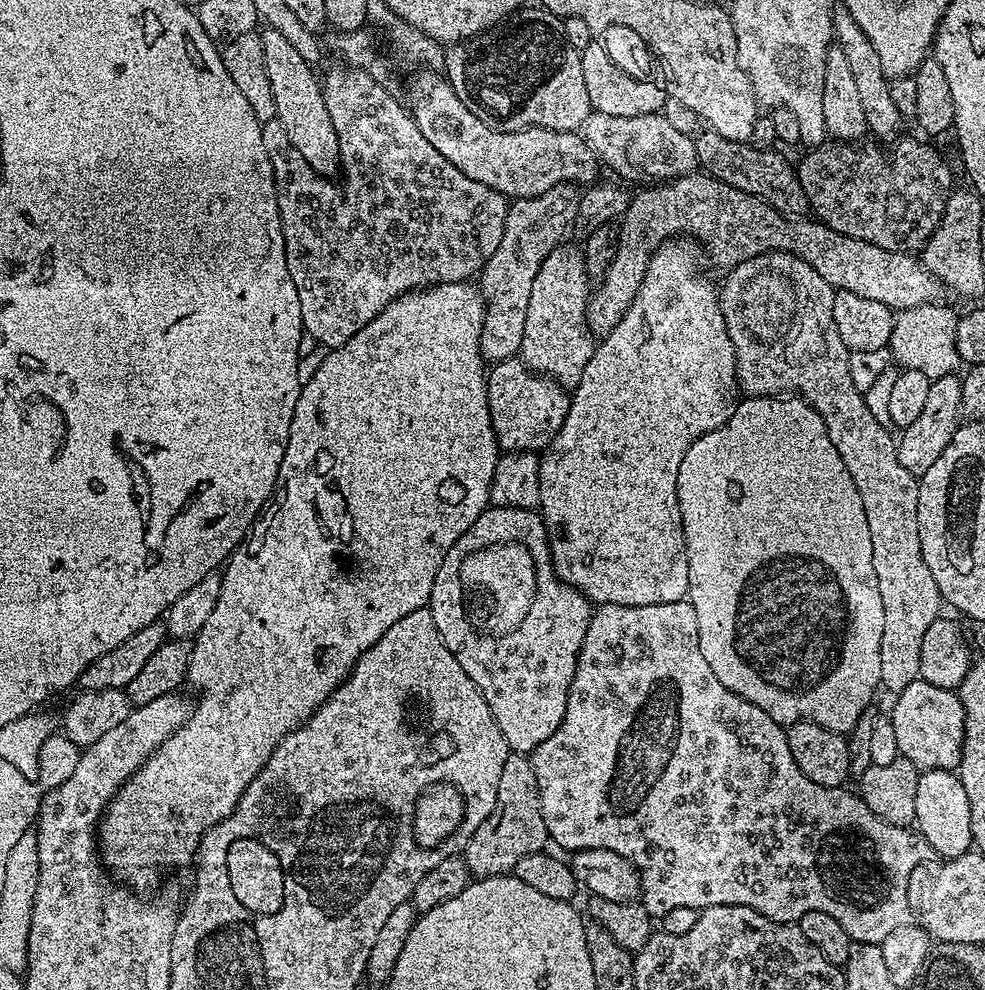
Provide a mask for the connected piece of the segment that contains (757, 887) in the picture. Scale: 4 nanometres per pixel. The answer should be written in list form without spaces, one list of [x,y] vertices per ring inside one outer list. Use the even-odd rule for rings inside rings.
[[[687,598],[678,602],[629,608],[601,604],[593,611],[574,678],[570,682],[566,714],[558,730],[554,730],[546,742],[531,752],[530,759],[534,778],[538,778],[540,809],[548,836],[568,848],[569,853],[601,848],[622,854],[622,858],[629,860],[640,874],[642,903],[653,918],[676,912],[679,908],[703,910],[719,904],[737,904],[758,910],[758,914],[779,924],[791,924],[799,922],[802,914],[810,914],[810,910],[822,910],[822,914],[838,918],[842,930],[846,930],[848,937],[855,943],[878,945],[884,941],[886,934],[909,923],[908,883],[912,880],[912,871],[930,856],[927,841],[911,827],[886,824],[879,820],[855,791],[847,792],[844,786],[818,786],[818,782],[810,782],[810,778],[798,770],[798,762],[794,762],[794,754],[790,754],[787,731],[777,720],[770,718],[766,710],[758,710],[754,702],[746,702],[746,698],[722,686],[714,670],[710,670],[706,658],[702,658],[698,642],[698,614],[694,614],[694,606]]]

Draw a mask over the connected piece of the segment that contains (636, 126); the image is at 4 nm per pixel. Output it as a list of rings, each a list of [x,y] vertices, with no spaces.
[[[592,111],[586,118],[582,135],[588,149],[603,167],[605,164],[618,175],[629,176],[632,180],[638,179],[640,171],[644,171],[649,176],[649,181],[663,182],[695,173],[698,168],[695,139],[676,128],[675,122],[667,120],[660,112],[618,118],[614,114]]]

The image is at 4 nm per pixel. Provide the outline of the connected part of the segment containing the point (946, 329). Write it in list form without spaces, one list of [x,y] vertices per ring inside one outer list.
[[[923,304],[901,309],[893,319],[889,344],[893,361],[899,367],[919,370],[931,378],[931,381],[955,373],[962,362],[956,342],[959,315],[942,305]]]

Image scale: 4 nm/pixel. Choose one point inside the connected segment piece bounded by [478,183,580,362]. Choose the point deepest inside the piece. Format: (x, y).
(535, 224)

